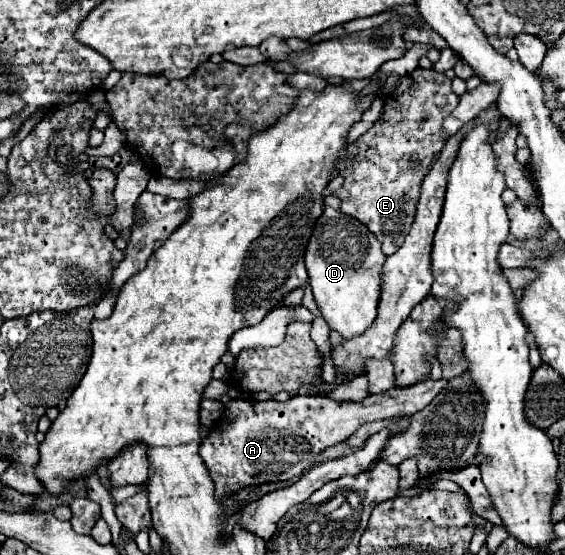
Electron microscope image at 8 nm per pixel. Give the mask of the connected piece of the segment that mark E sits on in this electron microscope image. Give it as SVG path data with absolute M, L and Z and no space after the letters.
M416 67L410 75L398 79L400 83L386 97L378 121L354 145L342 149L338 169L344 183L334 191L342 201L340 211L364 223L382 243L384 255L394 255L412 227L420 185L446 143L442 121L460 99L452 91L452 81L432 69Z

